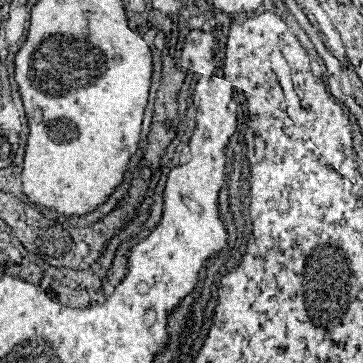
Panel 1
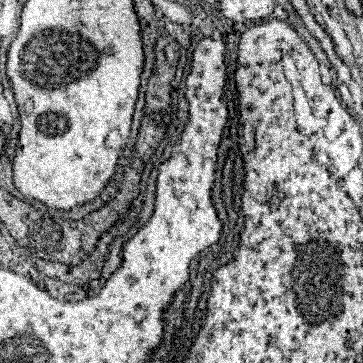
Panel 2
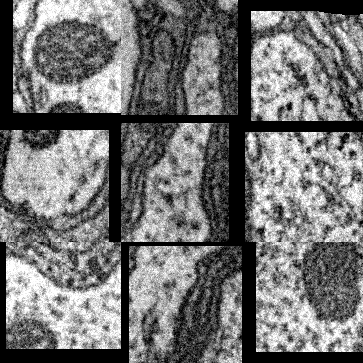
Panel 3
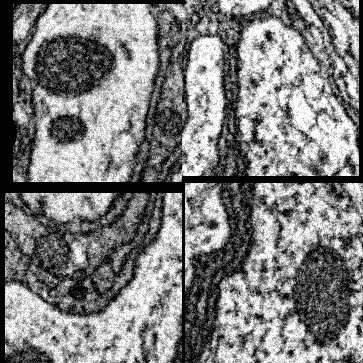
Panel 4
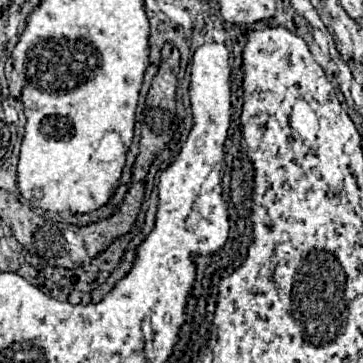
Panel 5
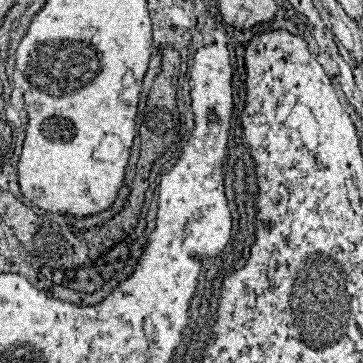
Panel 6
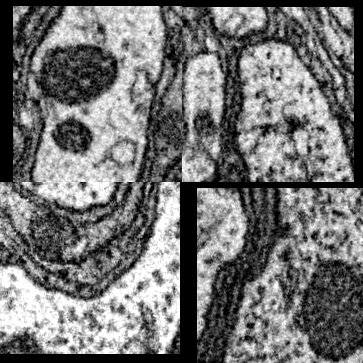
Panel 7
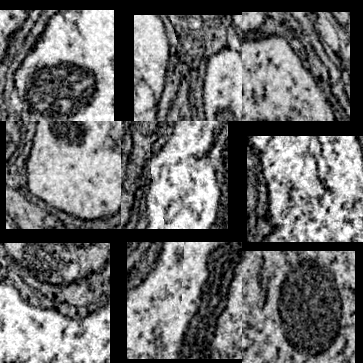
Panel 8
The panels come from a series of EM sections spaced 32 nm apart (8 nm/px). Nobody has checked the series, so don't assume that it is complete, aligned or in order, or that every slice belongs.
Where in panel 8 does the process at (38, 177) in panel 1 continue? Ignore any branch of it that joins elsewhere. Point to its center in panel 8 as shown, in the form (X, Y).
(68, 83)

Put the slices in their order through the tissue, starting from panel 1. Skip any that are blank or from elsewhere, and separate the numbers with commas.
1, 2, 3, 4, 5, 6, 7, 8

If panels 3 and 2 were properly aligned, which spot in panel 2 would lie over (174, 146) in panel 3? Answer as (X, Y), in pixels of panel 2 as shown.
(188, 145)

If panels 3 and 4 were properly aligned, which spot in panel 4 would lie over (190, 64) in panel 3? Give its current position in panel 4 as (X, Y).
(191, 65)

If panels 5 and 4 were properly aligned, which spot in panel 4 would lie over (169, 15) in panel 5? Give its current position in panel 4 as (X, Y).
(181, 18)

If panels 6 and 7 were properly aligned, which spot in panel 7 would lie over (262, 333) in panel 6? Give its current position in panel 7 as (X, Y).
(277, 339)

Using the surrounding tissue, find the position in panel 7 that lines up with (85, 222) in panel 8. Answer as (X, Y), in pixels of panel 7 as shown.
(77, 215)

